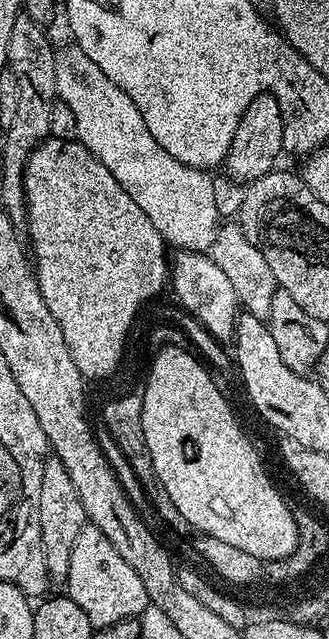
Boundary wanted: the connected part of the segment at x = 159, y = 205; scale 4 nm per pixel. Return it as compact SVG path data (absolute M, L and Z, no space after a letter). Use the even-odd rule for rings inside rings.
M74 43L59 46L56 49L54 59L54 79L56 80L56 96L59 100L70 107L71 113L76 120L75 140L81 141L88 150L122 183L122 191L146 211L146 216L150 218L150 223L158 227L158 231L164 237L169 246L180 251L189 253L208 253L211 250L216 232L220 230L222 218L220 218L220 205L216 202L216 189L212 186L212 181L207 172L202 169L192 169L189 165L178 163L174 155L170 155L162 147L158 147L158 139L146 131L146 123L142 123L142 115L138 107L134 107L134 99L122 91L102 71L94 64L94 59L86 56L86 51L82 51Z

